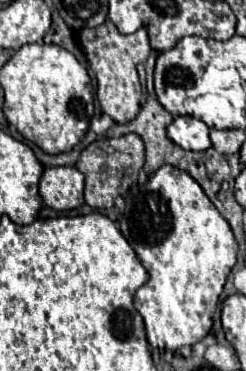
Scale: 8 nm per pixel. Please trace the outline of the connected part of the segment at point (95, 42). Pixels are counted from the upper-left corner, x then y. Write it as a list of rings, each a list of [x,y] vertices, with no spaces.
[[[106,19],[106,23],[102,23],[96,29],[80,31],[80,47],[84,49],[84,55],[96,73],[98,101],[102,105],[102,111],[108,113],[112,119],[116,119],[118,123],[132,121],[140,111],[140,97],[142,97],[142,85],[138,79],[136,65],[146,63],[150,55],[148,33],[144,31],[144,27],[132,35],[120,35],[116,25]]]

